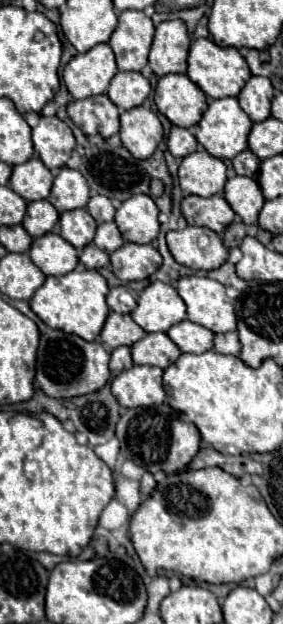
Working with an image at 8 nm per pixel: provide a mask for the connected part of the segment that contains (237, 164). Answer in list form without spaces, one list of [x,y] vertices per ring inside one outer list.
[[[249,149],[241,151],[235,159],[233,159],[233,169],[237,175],[245,175],[245,177],[257,177],[259,173],[259,165],[261,159],[257,155],[253,155]]]

